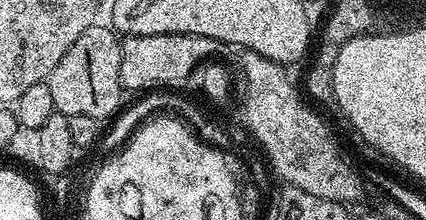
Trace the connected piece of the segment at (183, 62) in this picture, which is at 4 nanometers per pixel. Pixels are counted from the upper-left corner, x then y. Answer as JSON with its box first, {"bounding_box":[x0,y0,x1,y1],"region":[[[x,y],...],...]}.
{"bounding_box":[119,34,219,92],"region":[[[160,34],[159,36],[126,37],[121,43],[119,76],[126,91],[153,92],[158,88],[177,88],[183,76],[199,64],[201,54],[209,54],[219,47],[218,42],[190,34]]]}

